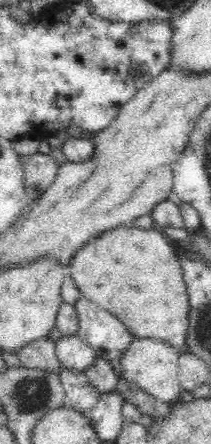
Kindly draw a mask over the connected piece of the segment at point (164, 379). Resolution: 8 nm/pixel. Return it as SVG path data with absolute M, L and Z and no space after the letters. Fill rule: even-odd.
M133 338L128 351L119 360L124 369L124 378L148 394L152 394L157 402L166 403L169 406L179 400L183 392L178 377L178 361L181 352L173 349L168 343L156 339Z

